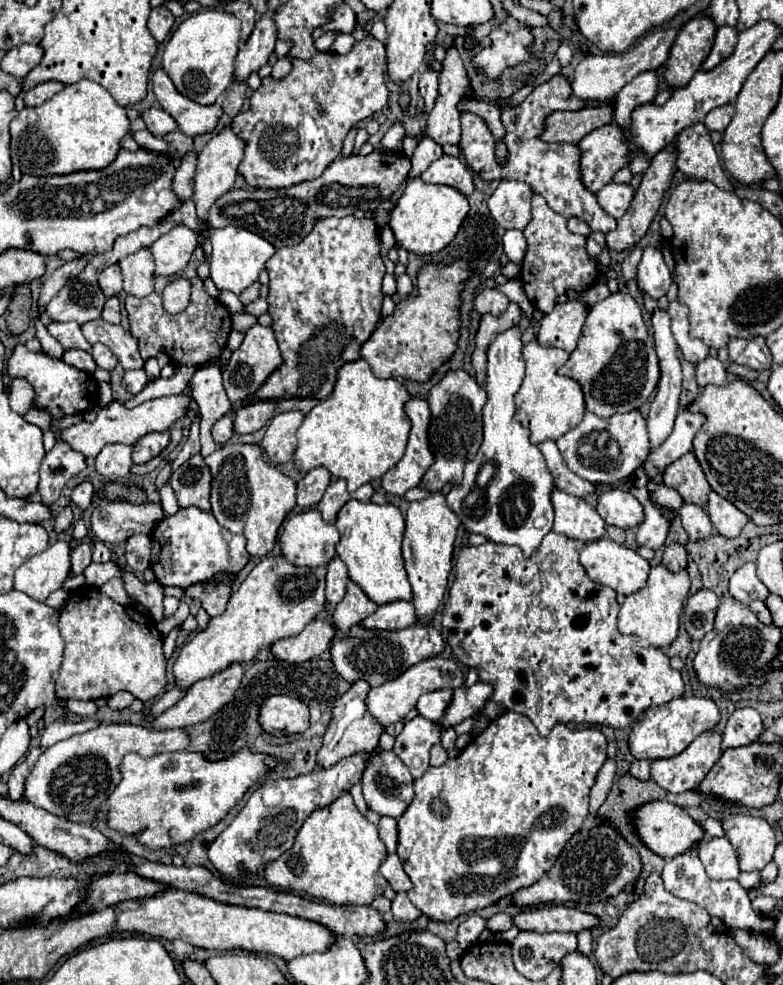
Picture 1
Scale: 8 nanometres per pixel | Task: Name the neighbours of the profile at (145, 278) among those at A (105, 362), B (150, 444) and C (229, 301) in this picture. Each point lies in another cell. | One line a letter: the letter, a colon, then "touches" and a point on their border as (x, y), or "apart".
A: apart
B: apart
C: apart

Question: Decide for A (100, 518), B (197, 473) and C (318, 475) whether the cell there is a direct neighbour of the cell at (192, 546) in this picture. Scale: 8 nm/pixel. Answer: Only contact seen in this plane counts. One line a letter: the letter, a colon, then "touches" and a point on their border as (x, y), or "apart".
A: touches (155, 524)
B: touches (197, 507)
C: apart

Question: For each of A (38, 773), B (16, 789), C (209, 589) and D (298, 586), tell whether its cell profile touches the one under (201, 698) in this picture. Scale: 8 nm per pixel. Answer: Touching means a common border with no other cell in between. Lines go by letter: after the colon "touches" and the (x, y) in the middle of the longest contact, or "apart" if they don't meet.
A: touches (167, 729)
B: apart
C: apart
D: touches (215, 672)

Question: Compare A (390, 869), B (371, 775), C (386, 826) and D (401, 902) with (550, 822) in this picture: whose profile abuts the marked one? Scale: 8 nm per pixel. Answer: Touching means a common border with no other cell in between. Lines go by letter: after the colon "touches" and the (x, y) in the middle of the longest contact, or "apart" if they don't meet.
A: touches (405, 872)
B: touches (410, 801)
C: touches (397, 836)
D: touches (412, 903)

